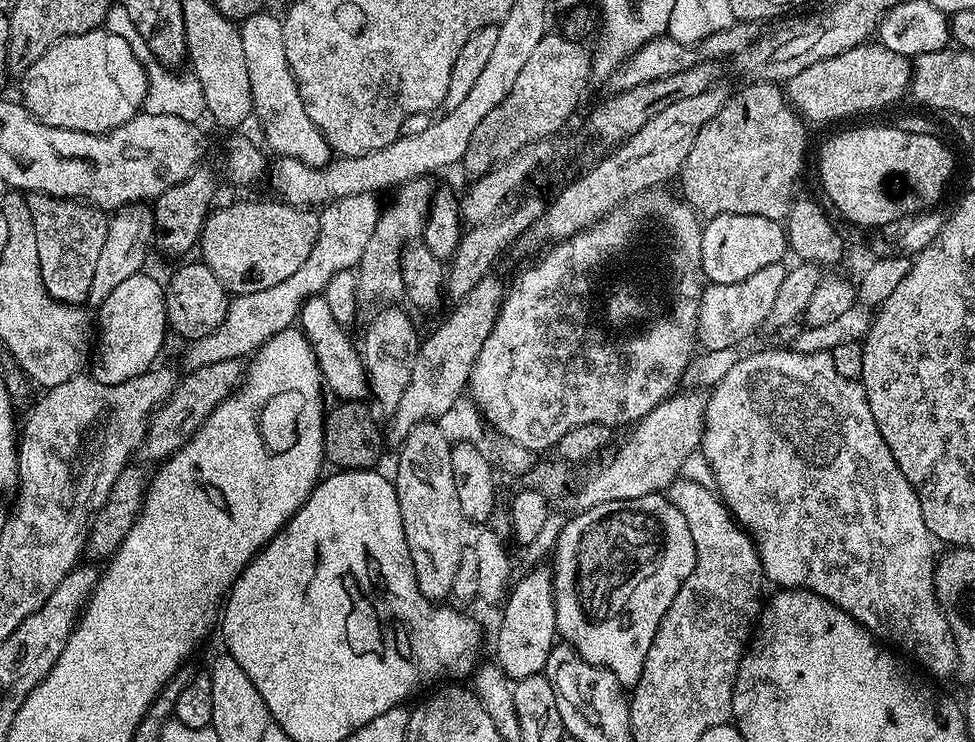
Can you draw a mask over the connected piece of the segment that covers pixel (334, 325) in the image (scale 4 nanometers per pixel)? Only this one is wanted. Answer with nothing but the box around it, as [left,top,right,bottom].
[298,296,370,401]

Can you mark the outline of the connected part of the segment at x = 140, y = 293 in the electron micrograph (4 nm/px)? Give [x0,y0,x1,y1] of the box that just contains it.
[90,272,168,384]

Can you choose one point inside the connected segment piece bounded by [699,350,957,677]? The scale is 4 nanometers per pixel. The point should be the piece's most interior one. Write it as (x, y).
(796, 456)

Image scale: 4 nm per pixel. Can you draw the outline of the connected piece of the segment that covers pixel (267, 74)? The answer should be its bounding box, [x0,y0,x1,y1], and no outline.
[239,11,330,168]

